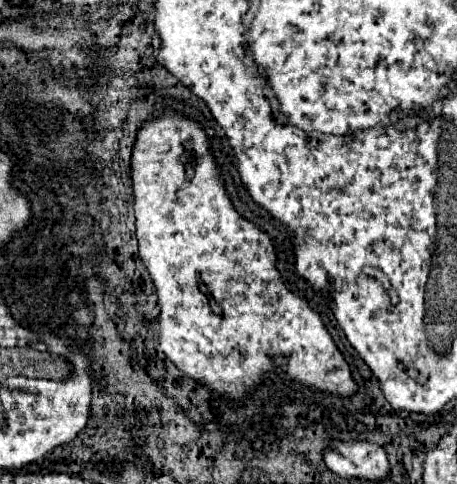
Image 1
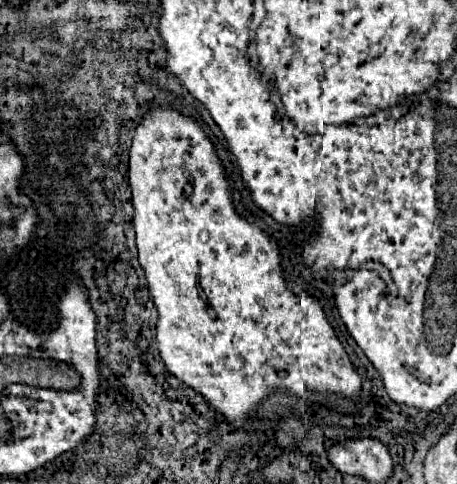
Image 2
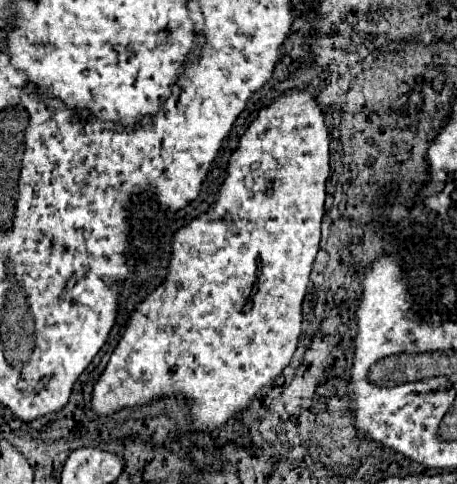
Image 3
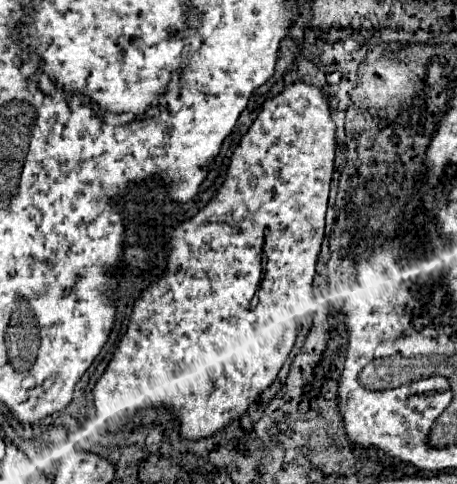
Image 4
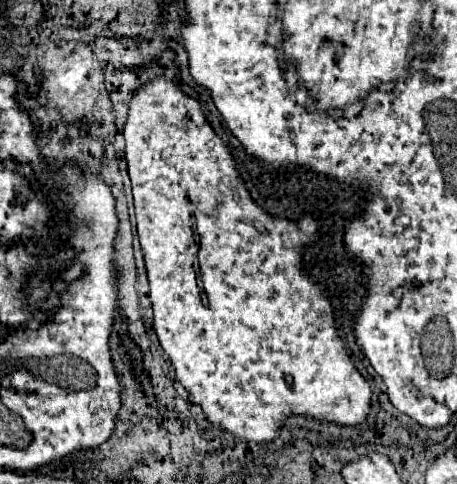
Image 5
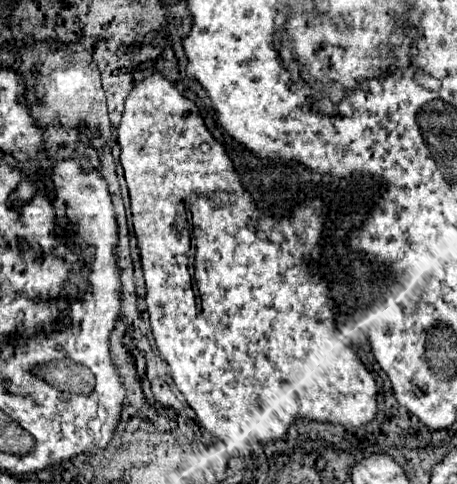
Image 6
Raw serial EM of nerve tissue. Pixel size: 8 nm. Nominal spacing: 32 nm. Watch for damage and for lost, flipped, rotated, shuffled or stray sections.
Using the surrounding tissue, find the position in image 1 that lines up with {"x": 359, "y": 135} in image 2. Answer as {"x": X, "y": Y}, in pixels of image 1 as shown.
{"x": 359, "y": 142}

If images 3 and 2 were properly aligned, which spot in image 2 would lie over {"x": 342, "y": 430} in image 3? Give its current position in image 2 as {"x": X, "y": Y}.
{"x": 114, "y": 437}

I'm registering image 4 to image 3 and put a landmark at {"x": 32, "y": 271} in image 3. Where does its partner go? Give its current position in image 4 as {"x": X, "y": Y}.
{"x": 36, "y": 269}

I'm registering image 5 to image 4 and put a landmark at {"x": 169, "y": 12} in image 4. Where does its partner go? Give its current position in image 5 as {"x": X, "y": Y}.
{"x": 291, "y": 14}

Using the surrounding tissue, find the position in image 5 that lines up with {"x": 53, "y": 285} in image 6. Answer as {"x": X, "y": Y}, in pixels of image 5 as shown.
{"x": 57, "y": 282}

